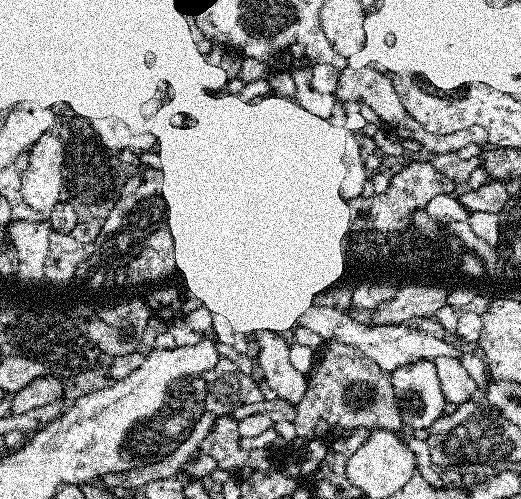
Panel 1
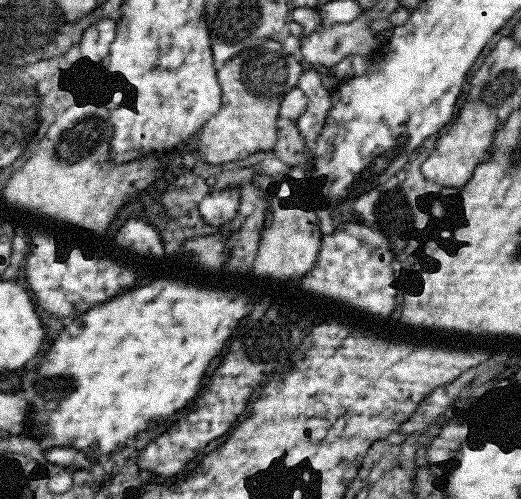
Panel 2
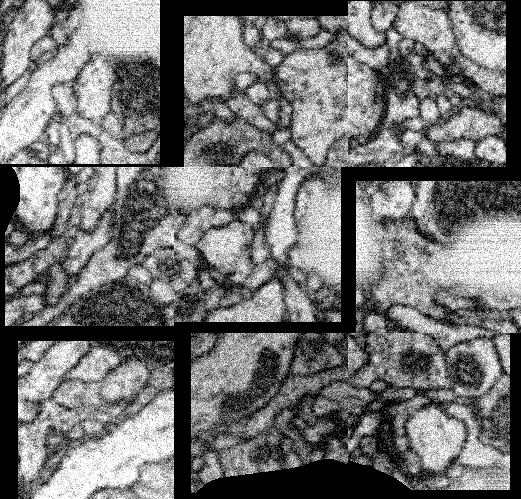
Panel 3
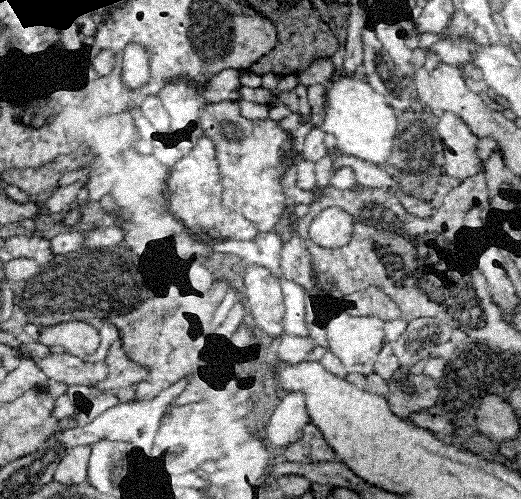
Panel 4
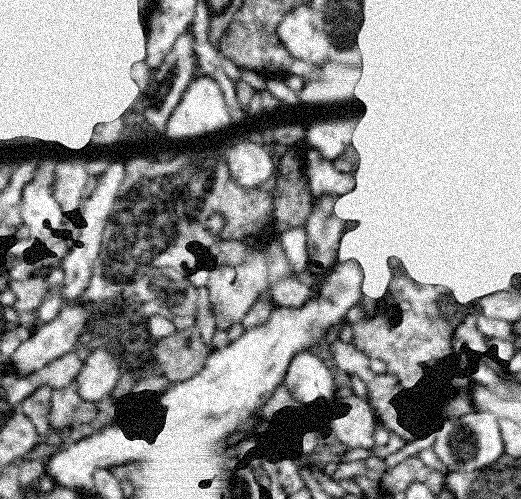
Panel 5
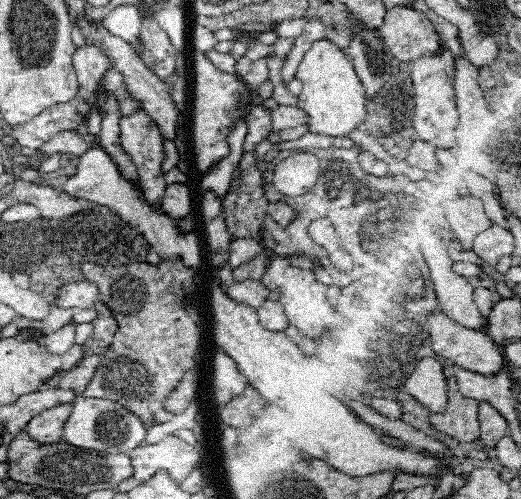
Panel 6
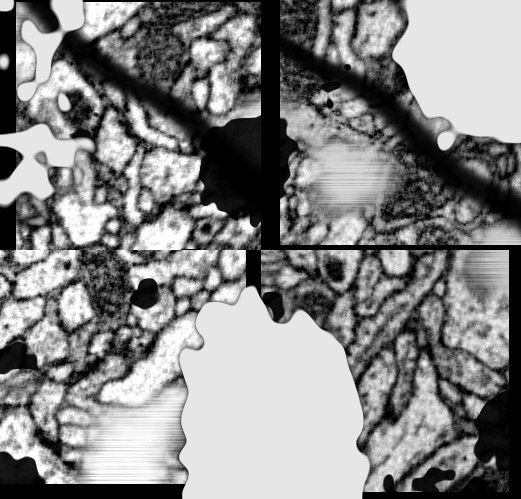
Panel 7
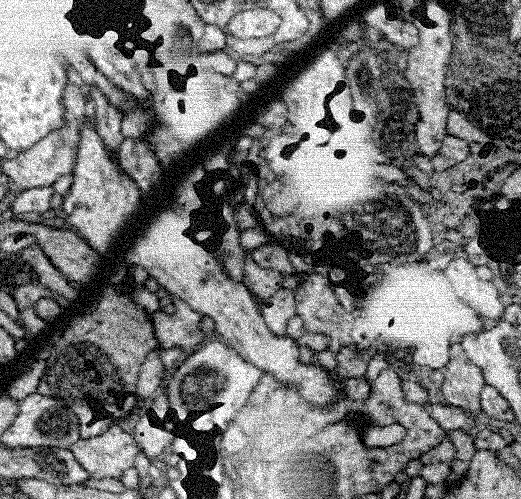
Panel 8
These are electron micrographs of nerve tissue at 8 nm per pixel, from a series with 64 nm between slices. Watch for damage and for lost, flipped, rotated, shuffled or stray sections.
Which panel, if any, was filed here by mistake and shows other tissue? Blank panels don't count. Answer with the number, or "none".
2

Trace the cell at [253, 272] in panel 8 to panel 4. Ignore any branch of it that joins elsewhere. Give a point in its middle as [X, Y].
[291, 350]

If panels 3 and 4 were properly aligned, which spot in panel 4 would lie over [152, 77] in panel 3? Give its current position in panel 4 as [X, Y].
[396, 146]

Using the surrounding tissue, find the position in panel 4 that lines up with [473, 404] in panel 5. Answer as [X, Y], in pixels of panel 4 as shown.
[111, 435]

